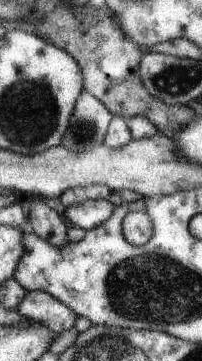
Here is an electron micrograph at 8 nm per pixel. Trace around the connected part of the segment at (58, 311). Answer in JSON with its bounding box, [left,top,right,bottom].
[16,290,79,334]

